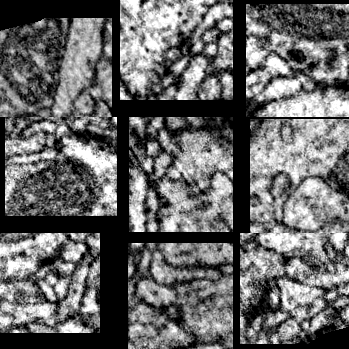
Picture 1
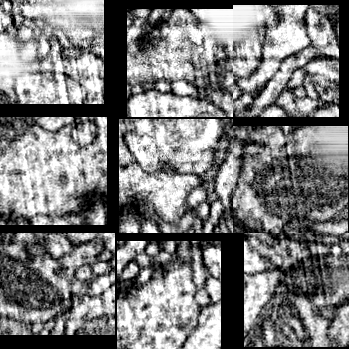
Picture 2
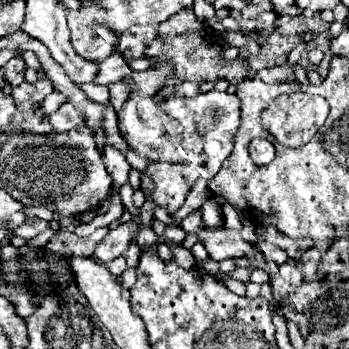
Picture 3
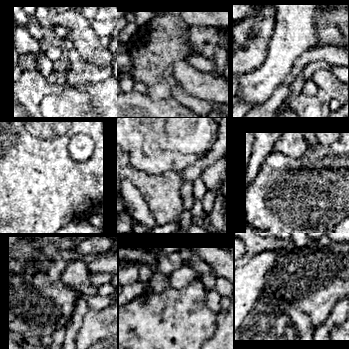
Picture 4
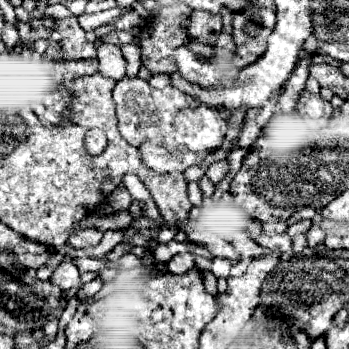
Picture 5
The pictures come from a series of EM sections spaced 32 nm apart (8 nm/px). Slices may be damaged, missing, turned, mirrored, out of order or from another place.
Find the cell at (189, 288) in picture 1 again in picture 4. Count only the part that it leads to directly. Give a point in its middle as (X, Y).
(154, 48)

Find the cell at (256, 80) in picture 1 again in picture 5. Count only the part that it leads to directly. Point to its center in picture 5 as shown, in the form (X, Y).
(89, 237)

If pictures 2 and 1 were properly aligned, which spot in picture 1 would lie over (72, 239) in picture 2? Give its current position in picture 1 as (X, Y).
(261, 74)

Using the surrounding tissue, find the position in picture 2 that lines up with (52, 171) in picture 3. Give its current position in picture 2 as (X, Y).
(287, 190)

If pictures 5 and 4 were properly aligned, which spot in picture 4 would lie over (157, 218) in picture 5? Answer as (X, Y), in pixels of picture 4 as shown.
(149, 219)

